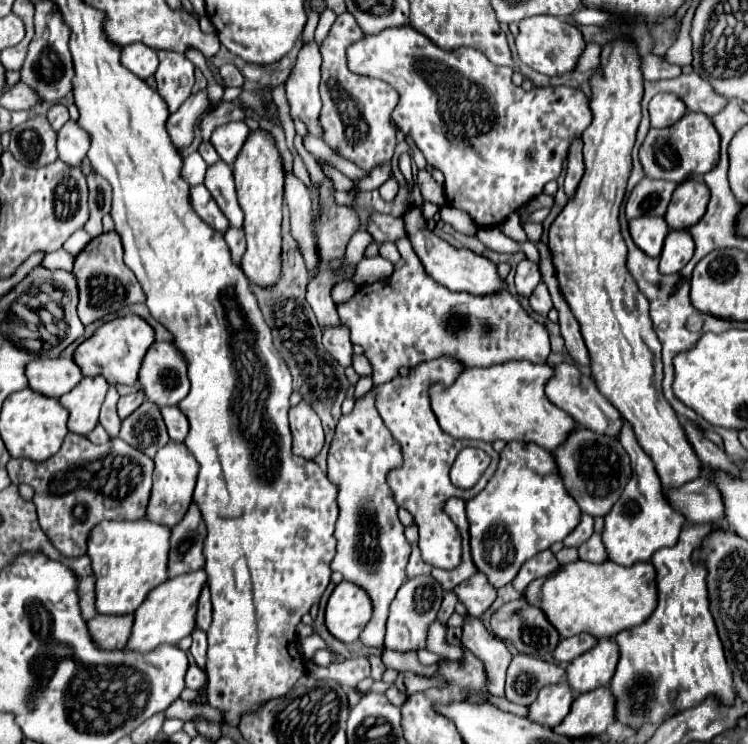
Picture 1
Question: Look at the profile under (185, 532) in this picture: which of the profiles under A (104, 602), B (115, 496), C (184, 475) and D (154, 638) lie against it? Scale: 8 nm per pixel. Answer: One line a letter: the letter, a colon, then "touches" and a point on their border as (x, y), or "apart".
A: touches (168, 552)
B: apart
C: touches (184, 514)
D: touches (185, 572)

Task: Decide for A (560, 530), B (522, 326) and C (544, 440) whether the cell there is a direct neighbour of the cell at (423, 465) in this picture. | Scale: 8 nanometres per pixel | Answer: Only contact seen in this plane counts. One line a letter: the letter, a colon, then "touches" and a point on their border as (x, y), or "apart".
A: touches (488, 479)
B: touches (439, 357)
C: touches (436, 417)

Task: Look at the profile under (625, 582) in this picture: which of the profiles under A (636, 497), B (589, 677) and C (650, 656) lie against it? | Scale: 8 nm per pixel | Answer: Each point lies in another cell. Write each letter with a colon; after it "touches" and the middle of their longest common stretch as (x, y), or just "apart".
A: touches (627, 566)
B: touches (591, 648)
C: touches (653, 608)

